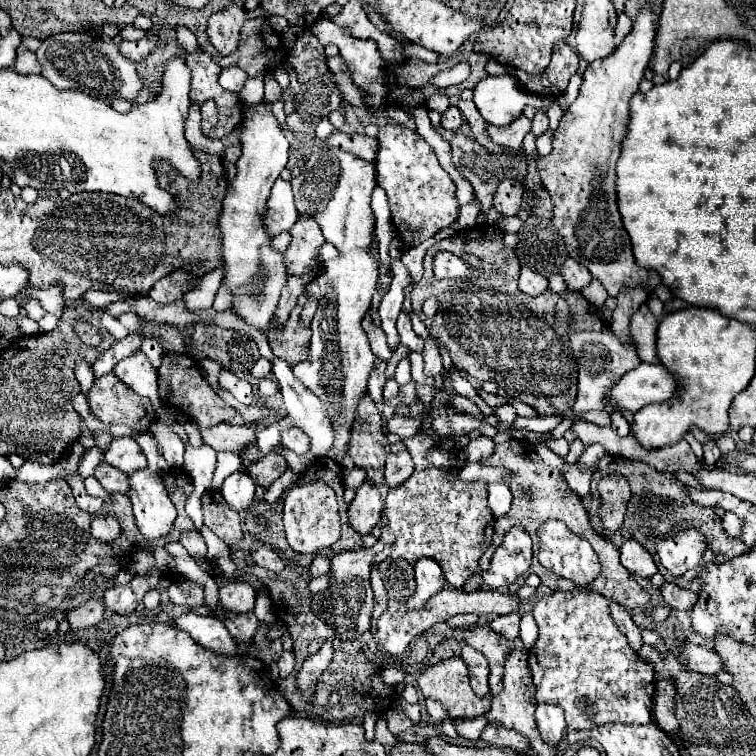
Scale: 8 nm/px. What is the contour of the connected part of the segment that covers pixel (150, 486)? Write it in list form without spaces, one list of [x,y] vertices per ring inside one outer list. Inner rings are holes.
[[[148,468],[132,472],[128,478],[132,486],[128,496],[132,500],[132,510],[140,534],[148,540],[170,534],[176,518],[176,508],[168,498],[162,478]]]

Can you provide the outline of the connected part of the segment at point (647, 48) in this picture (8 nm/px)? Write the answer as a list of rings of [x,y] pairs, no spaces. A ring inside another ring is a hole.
[[[646,6],[624,42],[608,58],[588,64],[580,94],[554,132],[552,152],[536,162],[540,184],[548,190],[554,204],[552,222],[564,238],[568,256],[586,266],[612,298],[624,288],[646,286],[646,278],[650,276],[648,270],[642,270],[634,262],[632,244],[618,212],[614,172],[620,156],[620,142],[628,128],[628,104],[644,78],[652,46],[654,14],[650,6]]]

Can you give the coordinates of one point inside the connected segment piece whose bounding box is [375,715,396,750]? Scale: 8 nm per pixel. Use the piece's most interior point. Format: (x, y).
(383, 735)

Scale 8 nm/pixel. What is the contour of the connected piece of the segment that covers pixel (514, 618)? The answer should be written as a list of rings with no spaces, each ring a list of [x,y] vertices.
[[[520,614],[498,616],[496,620],[490,622],[490,628],[496,630],[506,640],[514,640],[514,638],[518,638],[518,632],[520,632]]]

